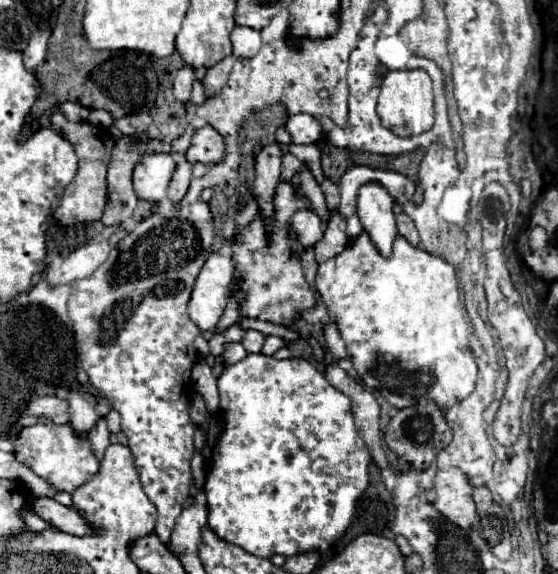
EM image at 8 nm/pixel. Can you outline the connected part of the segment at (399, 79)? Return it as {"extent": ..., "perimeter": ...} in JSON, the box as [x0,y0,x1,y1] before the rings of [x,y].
{"extent":[377,68,433,138],"perimeter":[[[421,68],[389,72],[381,84],[377,114],[381,124],[401,138],[427,132],[433,126],[433,84],[429,74]]]}

